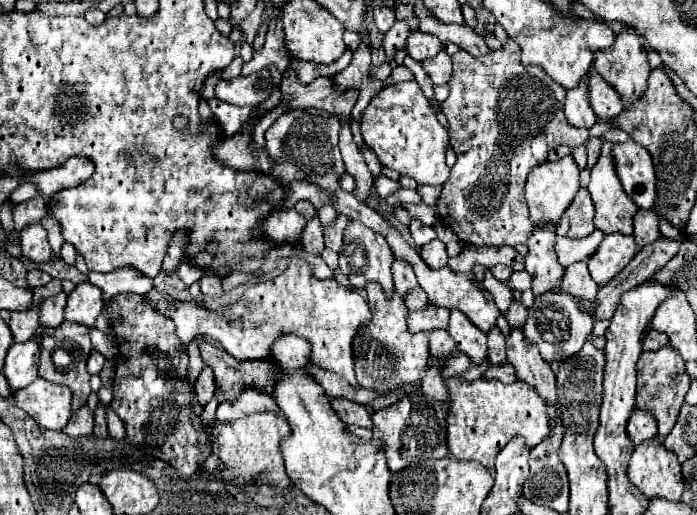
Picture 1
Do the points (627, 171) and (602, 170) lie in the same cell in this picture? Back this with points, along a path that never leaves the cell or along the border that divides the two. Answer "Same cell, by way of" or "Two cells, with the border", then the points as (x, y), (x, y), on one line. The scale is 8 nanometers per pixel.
Two cells, with the border (617, 144), (613, 155), (616, 161), (618, 178), (622, 181), (624, 192), (627, 192), (628, 196), (639, 207)

